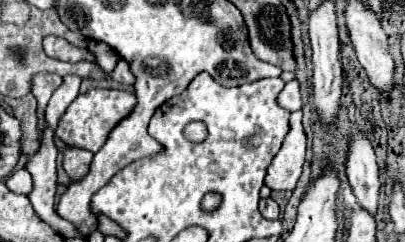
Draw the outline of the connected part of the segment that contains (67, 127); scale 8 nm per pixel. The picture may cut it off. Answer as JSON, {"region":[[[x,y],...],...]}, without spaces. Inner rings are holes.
{"region":[[[89,90],[85,94],[79,94],[73,100],[73,104],[67,108],[63,118],[59,120],[59,128],[57,128],[55,136],[61,138],[63,142],[67,142],[69,146],[97,152],[105,144],[111,128],[121,118],[125,118],[133,106],[135,106],[135,96],[125,90]]]}

